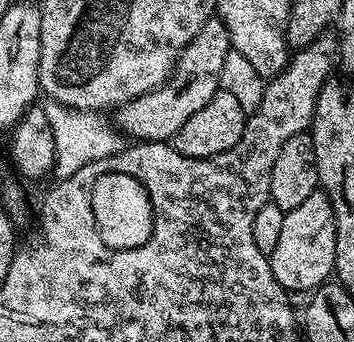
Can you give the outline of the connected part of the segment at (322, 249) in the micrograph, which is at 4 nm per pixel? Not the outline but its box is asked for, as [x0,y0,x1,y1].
[267,188,335,292]

